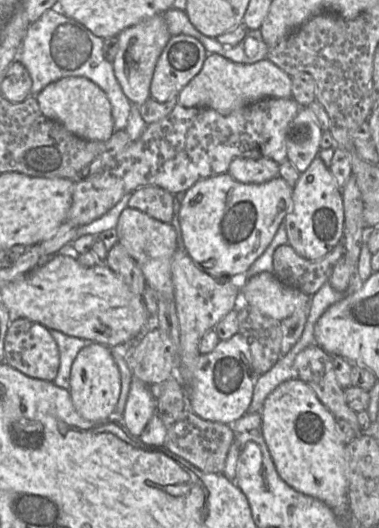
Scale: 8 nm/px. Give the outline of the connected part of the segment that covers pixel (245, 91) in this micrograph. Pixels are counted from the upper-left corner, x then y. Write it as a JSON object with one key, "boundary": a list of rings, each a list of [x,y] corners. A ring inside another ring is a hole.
{"boundary":[[[207,53],[200,72],[178,93],[178,104],[185,107],[209,107],[222,115],[265,98],[292,97],[291,77],[265,58],[253,64],[241,64]]]}

